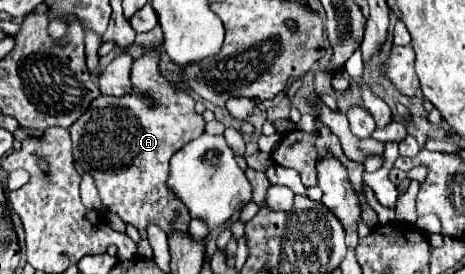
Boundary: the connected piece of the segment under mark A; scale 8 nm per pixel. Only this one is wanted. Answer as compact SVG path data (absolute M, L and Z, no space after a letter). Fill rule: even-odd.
M143 56L135 60L131 68L133 96L99 96L91 102L89 110L71 126L71 140L73 140L73 158L77 166L81 166L87 174L95 178L93 166L103 166L97 170L97 188L103 206L117 214L123 222L135 224L137 228L145 228L147 224L157 224L165 232L171 228L187 230L191 214L189 208L167 188L169 178L169 160L171 156L181 150L187 142L201 136L205 130L205 120L195 112L195 100L179 92L175 84L171 84L157 68L157 56ZM141 94L149 94L155 100L155 108L147 108Z

